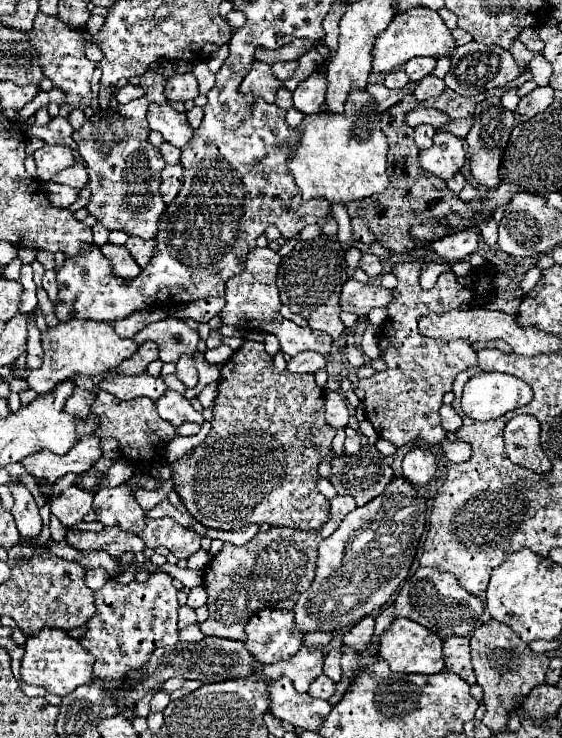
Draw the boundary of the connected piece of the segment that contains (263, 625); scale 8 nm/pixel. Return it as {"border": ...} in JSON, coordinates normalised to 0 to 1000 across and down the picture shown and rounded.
{"border":[[[464,825],[436,847],[443,885],[468,901],[521,890],[539,874],[543,858],[521,852],[521,828]]]}

